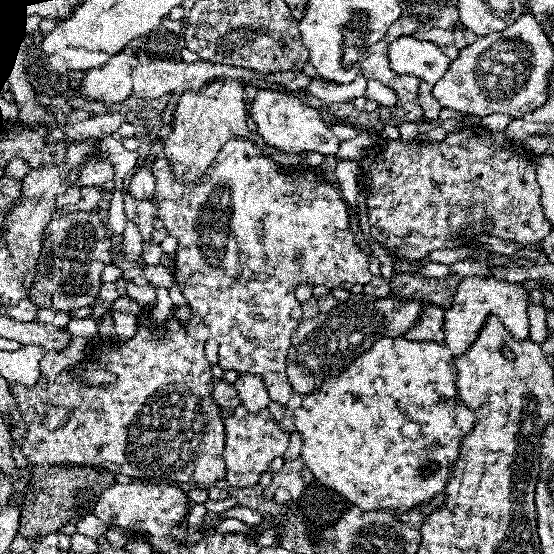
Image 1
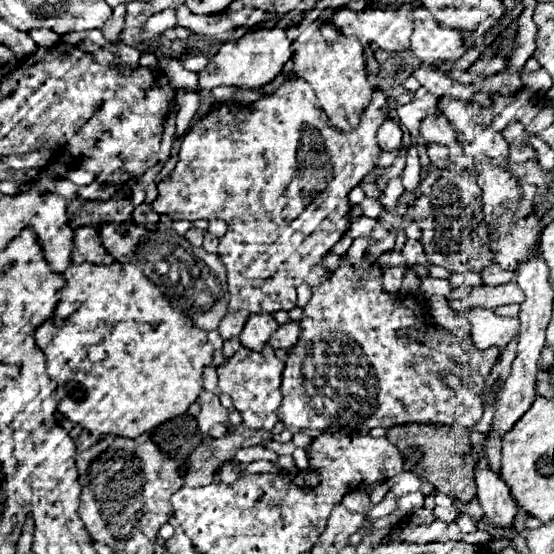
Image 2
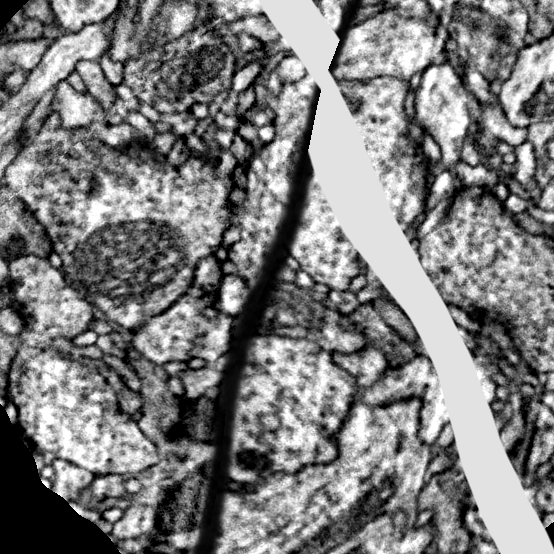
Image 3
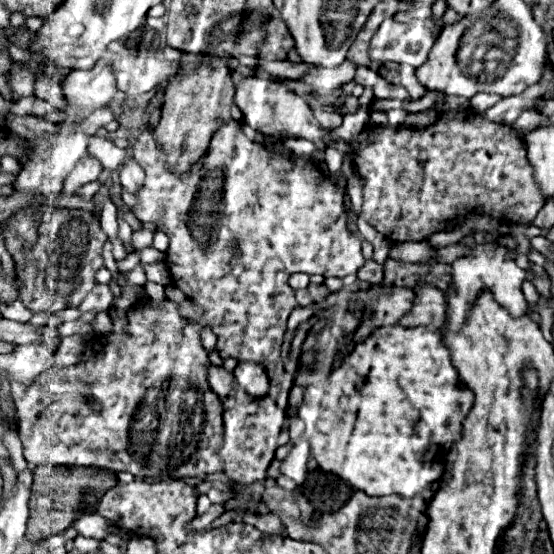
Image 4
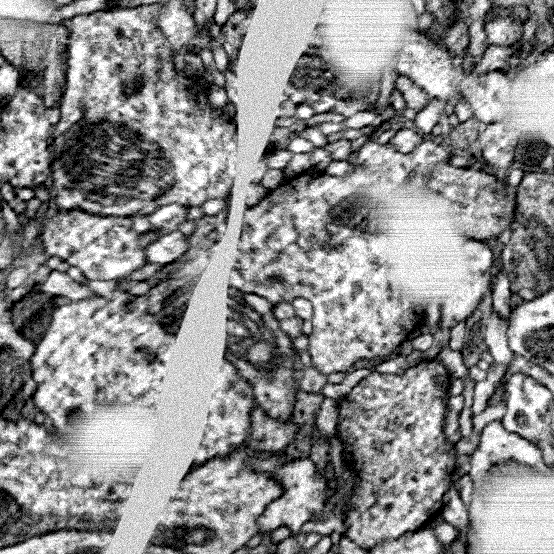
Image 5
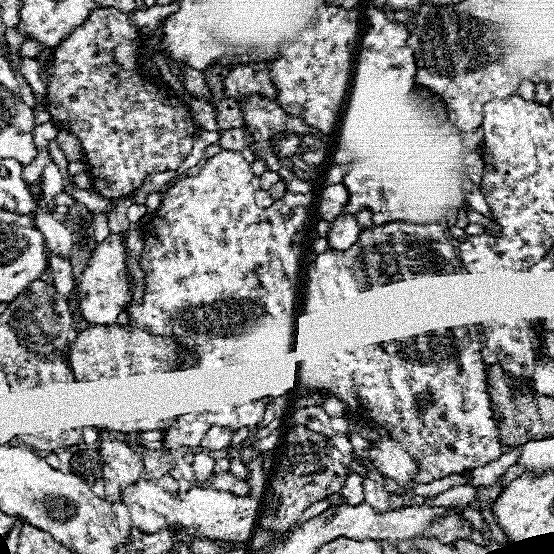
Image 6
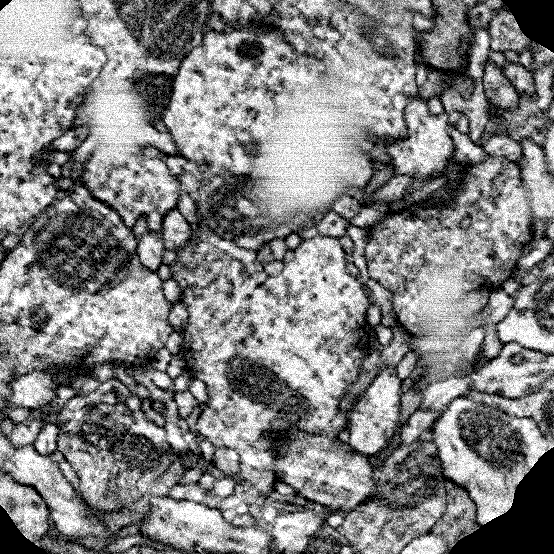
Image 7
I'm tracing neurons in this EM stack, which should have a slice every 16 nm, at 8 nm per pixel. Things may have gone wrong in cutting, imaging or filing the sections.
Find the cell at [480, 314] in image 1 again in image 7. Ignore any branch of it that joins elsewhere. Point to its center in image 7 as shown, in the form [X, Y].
[428, 150]

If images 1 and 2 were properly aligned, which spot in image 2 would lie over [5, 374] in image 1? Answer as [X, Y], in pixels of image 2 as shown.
[505, 341]

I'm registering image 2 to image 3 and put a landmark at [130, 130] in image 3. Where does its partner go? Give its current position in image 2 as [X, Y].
[439, 299]

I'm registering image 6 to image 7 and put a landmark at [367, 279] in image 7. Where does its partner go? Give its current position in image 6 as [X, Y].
[175, 173]

